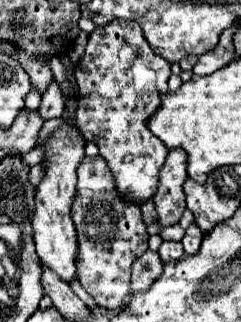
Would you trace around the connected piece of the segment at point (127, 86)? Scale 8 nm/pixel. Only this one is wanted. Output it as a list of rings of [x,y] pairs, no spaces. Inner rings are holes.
[[[114,19],[112,23],[94,29],[94,33],[88,39],[86,53],[78,63],[78,69],[80,71],[74,71],[78,83],[76,123],[84,133],[86,141],[94,143],[100,149],[100,157],[106,159],[114,175],[116,181],[114,185],[118,189],[118,195],[122,195],[122,199],[128,203],[142,205],[156,193],[158,171],[168,155],[166,145],[148,131],[146,121],[160,107],[160,95],[168,91],[168,77],[172,75],[170,63],[150,49],[150,45],[142,35],[142,27],[138,23],[126,19]]]

